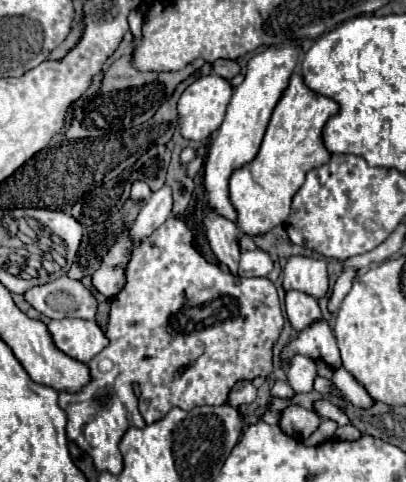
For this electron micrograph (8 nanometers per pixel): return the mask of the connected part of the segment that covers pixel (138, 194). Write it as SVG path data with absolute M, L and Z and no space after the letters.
M136 182L134 186L132 186L132 194L130 194L130 198L134 200L134 202L142 202L142 200L148 200L150 198L150 188L144 184L144 182Z

